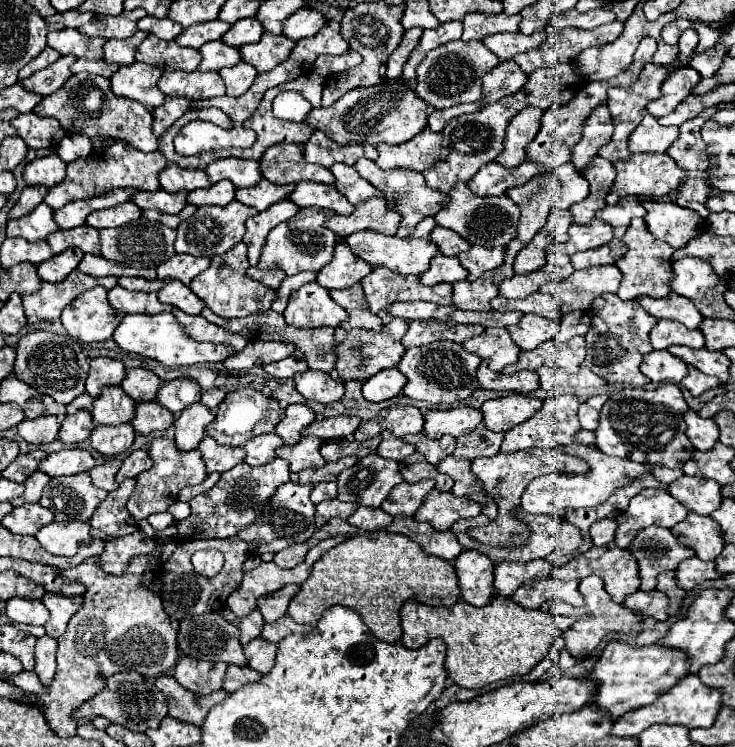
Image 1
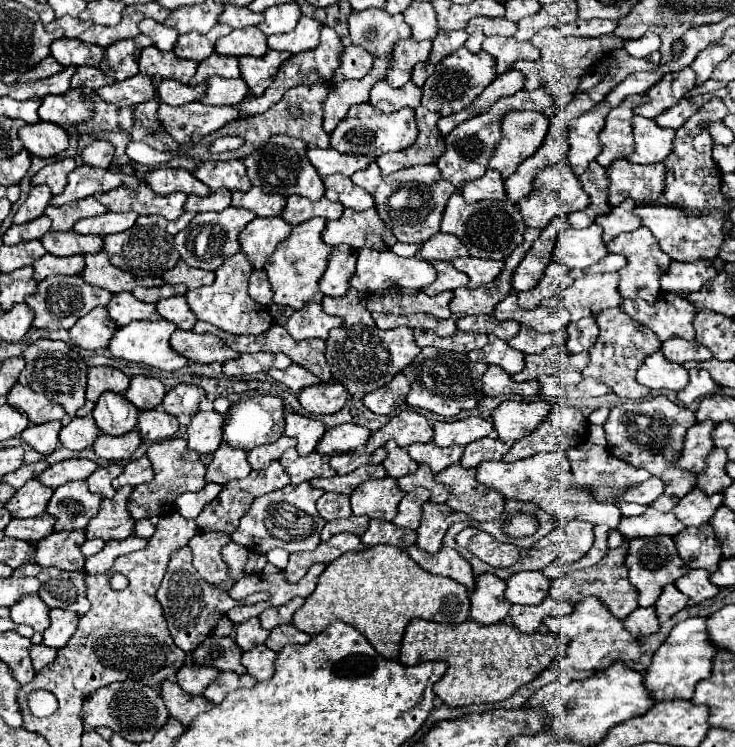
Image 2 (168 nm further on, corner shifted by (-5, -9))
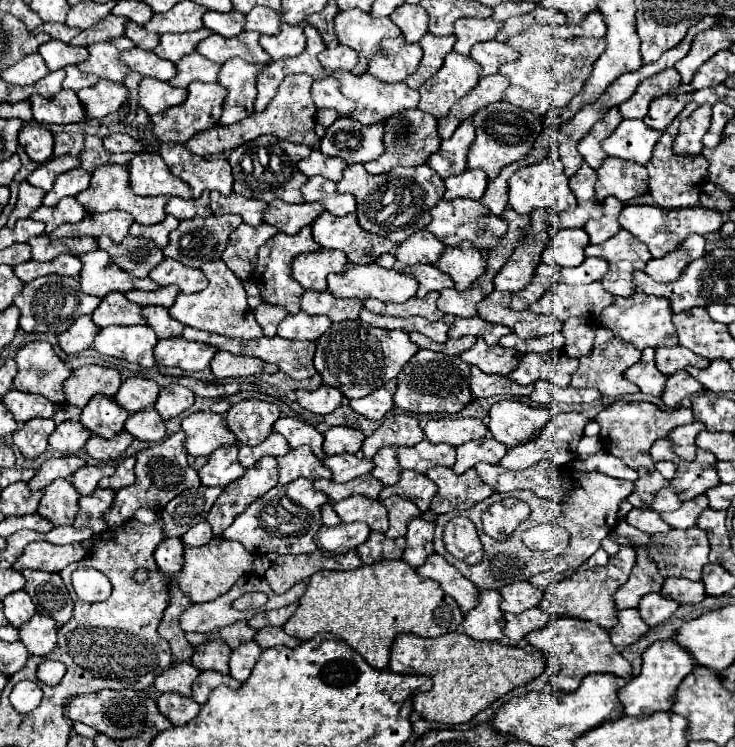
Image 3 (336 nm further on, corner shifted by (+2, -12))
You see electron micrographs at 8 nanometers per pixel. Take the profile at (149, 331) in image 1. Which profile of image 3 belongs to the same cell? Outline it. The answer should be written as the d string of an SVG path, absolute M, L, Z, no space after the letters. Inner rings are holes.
M110 326L102 328L94 348L104 356L122 358L140 366L154 366L154 346L158 338L150 326Z

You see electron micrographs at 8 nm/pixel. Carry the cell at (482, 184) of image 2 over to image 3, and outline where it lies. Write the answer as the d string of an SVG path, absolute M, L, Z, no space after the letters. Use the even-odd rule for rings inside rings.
M464 170L462 174L450 176L444 182L446 182L444 200L454 200L454 198L480 200L482 194L486 192L488 176L482 170Z

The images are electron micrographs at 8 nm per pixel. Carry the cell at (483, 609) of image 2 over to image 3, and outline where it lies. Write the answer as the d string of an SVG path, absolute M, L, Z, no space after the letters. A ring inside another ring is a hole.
M482 590L478 606L464 616L462 632L478 642L500 642L504 638L502 628L506 624L500 600L498 590Z

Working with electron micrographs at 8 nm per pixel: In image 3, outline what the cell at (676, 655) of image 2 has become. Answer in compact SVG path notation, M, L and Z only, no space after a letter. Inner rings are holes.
M662 640L648 646L642 654L642 670L636 678L618 692L618 698L624 706L624 716L650 716L654 712L668 712L672 696L680 682L694 670L694 660L686 650L682 650L674 640Z

